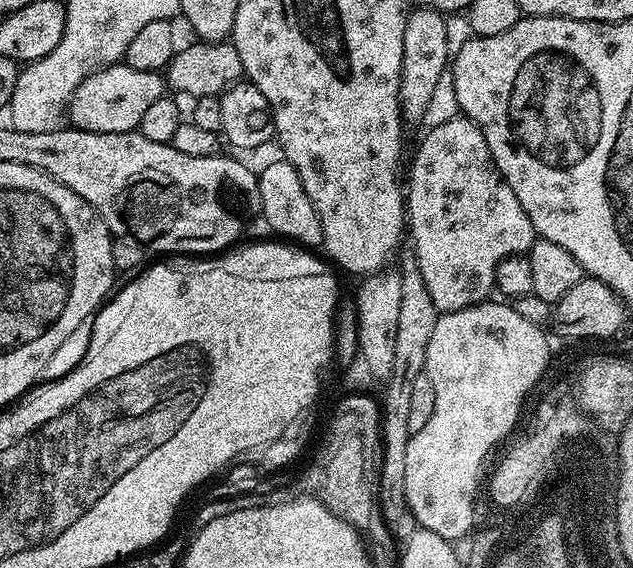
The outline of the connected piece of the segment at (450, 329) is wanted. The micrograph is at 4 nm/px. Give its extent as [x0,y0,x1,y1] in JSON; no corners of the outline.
[404,300,550,539]

